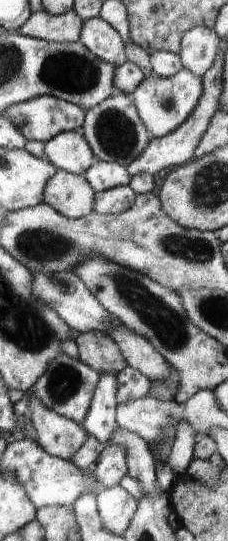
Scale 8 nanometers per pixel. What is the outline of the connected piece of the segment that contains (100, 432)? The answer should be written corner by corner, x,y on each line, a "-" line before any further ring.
111,372
99,374
94,387
94,398
84,421
83,427
88,435
100,444
108,444
110,435
118,428
115,423
115,392
117,389
115,375

